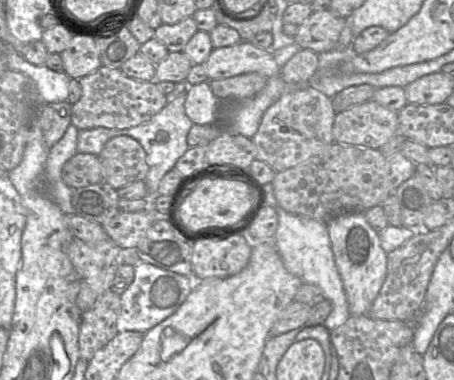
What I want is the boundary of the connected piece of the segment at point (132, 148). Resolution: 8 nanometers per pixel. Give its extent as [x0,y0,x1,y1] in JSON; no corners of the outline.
[98,136,149,189]

